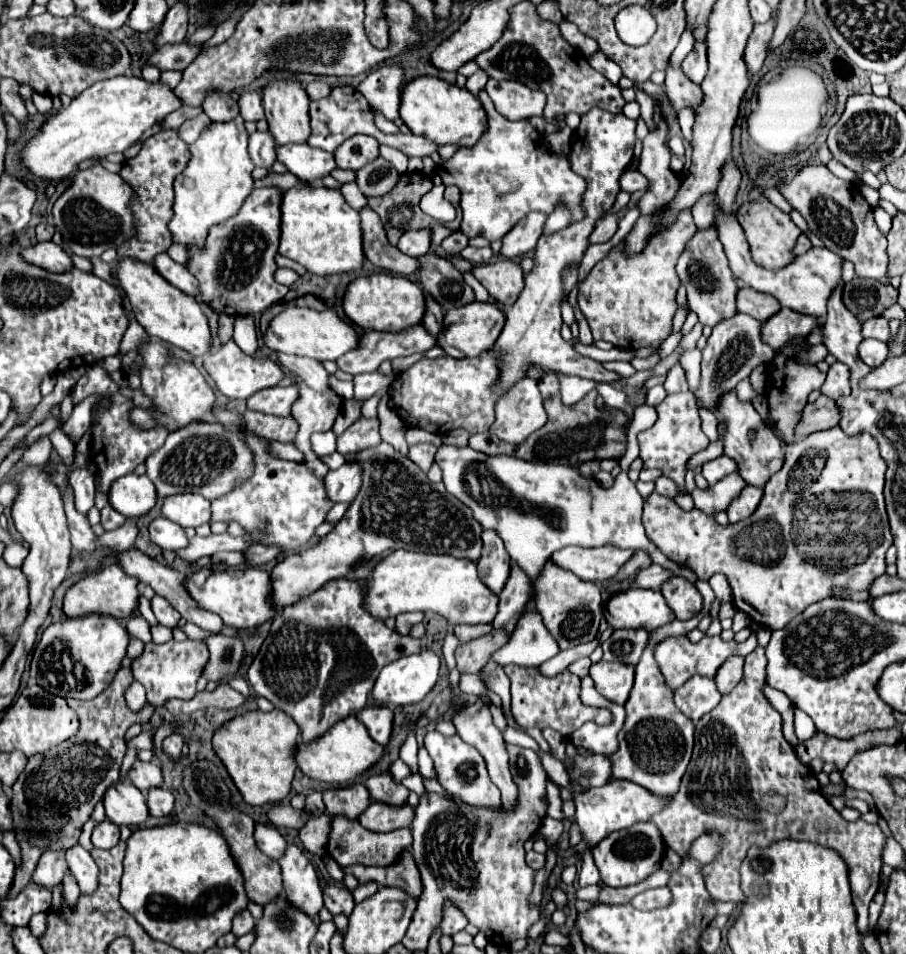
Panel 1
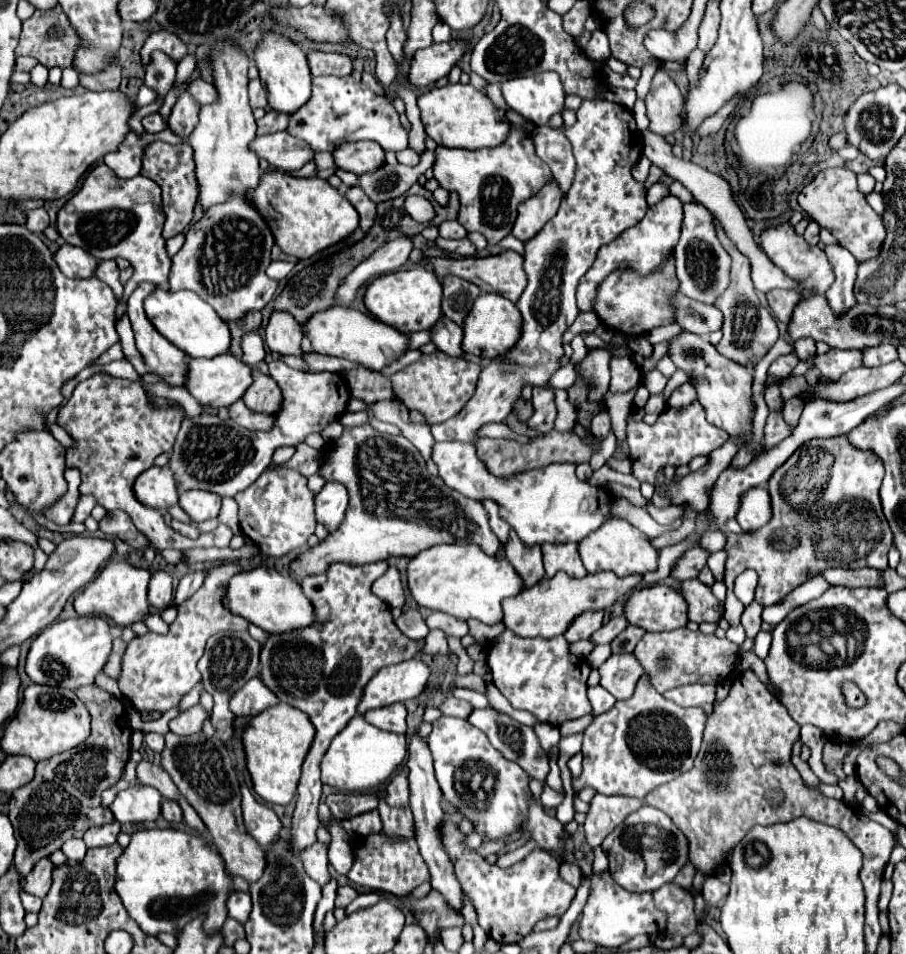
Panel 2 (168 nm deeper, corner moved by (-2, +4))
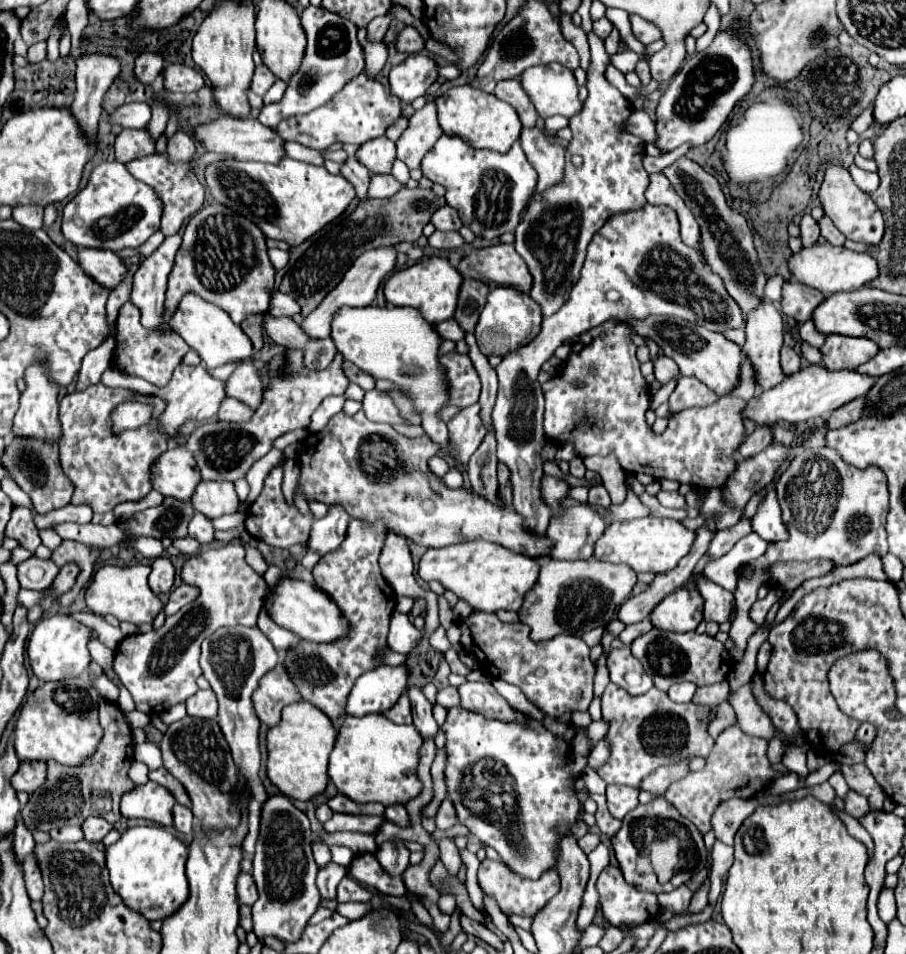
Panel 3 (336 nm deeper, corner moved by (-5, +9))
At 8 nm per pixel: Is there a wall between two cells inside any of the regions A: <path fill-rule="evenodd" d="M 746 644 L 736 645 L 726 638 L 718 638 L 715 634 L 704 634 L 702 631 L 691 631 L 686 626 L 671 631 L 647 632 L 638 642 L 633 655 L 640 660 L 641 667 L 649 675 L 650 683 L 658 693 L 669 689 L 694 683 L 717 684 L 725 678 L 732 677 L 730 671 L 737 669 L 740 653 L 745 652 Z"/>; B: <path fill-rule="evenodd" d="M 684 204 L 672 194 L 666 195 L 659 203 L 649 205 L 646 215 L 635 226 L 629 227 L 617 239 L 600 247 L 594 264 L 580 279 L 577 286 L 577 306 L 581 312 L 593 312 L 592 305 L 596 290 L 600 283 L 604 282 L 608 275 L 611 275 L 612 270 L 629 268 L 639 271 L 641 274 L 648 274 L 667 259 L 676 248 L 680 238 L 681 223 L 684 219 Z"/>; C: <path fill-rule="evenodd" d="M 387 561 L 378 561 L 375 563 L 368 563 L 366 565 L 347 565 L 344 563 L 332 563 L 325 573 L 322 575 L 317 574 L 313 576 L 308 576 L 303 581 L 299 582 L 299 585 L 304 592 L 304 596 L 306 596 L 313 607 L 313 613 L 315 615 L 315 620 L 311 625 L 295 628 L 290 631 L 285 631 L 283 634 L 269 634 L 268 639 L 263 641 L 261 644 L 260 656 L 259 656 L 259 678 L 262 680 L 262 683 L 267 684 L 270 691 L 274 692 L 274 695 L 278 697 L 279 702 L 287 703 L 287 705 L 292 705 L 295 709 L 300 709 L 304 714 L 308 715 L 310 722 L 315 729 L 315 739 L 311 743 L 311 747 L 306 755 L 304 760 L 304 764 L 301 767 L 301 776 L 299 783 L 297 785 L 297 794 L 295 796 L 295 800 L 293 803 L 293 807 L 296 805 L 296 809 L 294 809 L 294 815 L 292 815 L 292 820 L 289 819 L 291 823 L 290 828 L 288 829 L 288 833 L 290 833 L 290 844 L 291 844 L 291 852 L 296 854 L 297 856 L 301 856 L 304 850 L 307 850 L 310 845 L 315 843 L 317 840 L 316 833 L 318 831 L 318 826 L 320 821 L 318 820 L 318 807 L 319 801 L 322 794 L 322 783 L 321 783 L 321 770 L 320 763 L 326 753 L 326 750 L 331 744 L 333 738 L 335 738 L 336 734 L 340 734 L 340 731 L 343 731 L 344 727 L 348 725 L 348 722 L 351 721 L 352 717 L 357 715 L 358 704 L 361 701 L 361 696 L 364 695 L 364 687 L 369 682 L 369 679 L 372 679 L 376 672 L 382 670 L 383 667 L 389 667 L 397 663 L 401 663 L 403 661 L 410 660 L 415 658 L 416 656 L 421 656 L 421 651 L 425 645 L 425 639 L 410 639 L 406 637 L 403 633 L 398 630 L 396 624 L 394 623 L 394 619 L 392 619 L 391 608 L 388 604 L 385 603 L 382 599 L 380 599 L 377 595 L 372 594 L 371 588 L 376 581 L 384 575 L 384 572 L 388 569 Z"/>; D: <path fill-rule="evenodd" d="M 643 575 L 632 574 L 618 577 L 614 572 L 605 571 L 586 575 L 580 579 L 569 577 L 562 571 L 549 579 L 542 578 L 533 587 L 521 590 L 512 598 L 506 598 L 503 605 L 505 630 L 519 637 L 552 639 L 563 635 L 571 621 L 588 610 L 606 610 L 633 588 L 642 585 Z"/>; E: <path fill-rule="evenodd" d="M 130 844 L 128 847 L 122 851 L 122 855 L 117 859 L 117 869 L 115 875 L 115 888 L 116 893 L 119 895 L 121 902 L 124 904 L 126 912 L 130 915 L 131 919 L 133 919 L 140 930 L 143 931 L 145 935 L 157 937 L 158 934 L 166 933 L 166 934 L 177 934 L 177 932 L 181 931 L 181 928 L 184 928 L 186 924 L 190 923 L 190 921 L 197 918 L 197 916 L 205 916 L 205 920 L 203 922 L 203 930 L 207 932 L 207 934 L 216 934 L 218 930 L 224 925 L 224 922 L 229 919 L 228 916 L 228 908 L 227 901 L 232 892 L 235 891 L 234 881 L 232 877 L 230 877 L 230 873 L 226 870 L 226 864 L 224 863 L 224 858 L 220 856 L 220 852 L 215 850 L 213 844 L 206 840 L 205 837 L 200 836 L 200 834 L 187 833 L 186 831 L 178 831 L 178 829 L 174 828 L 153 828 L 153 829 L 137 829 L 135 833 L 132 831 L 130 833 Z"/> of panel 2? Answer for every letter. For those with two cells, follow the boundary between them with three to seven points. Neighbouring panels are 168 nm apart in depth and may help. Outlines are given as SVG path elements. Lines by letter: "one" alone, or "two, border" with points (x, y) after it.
A: one
B: one
C: one
D: one
E: one

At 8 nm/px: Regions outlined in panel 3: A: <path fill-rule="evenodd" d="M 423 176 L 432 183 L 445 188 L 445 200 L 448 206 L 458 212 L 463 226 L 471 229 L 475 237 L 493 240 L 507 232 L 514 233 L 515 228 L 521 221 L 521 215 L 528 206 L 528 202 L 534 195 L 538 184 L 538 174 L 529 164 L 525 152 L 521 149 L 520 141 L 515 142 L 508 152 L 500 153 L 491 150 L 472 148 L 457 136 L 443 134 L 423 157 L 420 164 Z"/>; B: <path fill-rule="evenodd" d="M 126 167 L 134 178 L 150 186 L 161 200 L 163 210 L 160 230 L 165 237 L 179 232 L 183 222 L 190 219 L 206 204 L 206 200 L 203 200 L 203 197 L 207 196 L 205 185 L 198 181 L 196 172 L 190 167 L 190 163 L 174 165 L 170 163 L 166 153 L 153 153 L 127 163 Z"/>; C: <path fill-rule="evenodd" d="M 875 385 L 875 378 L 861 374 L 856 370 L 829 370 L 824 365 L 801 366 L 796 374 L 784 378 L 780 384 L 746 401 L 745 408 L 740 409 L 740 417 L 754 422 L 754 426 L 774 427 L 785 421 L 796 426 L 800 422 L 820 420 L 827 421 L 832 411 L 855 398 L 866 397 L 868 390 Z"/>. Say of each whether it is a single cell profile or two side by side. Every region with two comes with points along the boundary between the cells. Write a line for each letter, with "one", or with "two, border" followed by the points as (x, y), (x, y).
A: one
B: one
C: one

